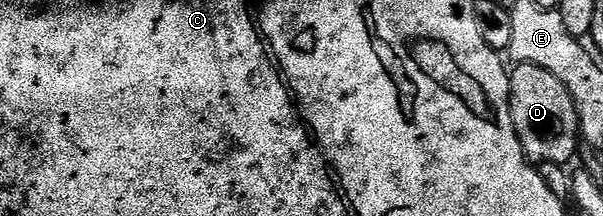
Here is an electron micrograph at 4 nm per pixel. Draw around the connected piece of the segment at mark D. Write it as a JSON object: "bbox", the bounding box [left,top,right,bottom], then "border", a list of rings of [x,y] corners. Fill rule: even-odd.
{"bbox":[510,63,580,166],"border":[[[527,63],[514,68],[510,73],[511,115],[523,154],[534,166],[567,163],[574,156],[580,137],[579,114],[576,112],[572,94],[565,84],[547,69]]]}

